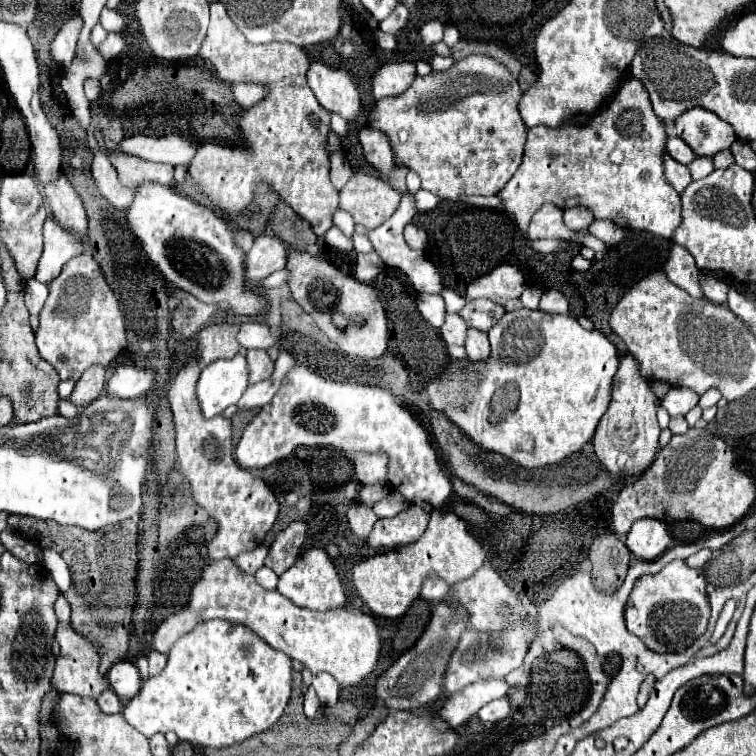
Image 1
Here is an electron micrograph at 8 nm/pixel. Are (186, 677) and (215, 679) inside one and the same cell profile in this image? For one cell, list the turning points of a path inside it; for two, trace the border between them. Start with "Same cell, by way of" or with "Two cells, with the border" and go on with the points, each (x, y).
Same cell, by way of (191, 682)

